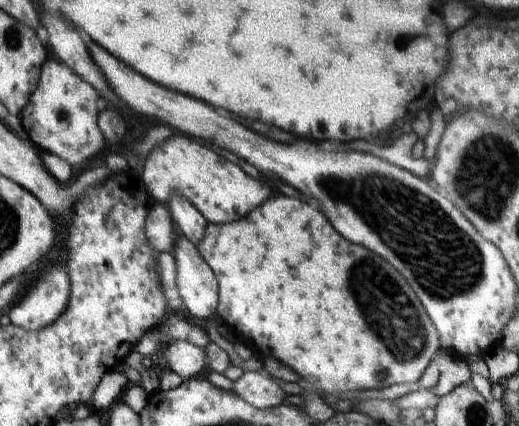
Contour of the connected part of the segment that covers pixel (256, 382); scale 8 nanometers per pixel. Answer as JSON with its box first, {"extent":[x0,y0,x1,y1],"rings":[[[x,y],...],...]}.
{"extent":[233,371,287,409],"rings":[[[259,371],[244,372],[235,381],[233,392],[258,409],[270,409],[285,403],[287,394],[274,377],[267,377]]]}

